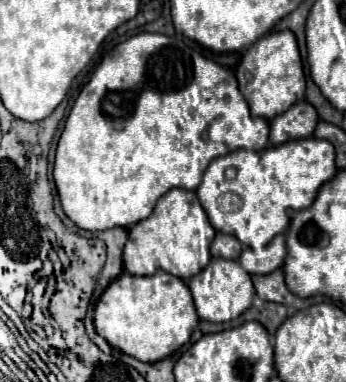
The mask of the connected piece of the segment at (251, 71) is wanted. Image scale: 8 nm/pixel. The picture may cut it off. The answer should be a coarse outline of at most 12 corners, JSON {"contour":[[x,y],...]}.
{"contour":[[284,29],[242,55],[236,79],[268,121],[302,101],[296,35]]}

